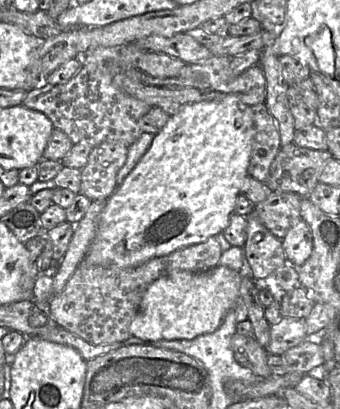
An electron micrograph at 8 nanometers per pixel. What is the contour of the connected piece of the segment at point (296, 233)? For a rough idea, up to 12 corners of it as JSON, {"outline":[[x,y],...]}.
{"outline":[[303,220],[281,239],[287,262],[301,267],[313,236]]}

